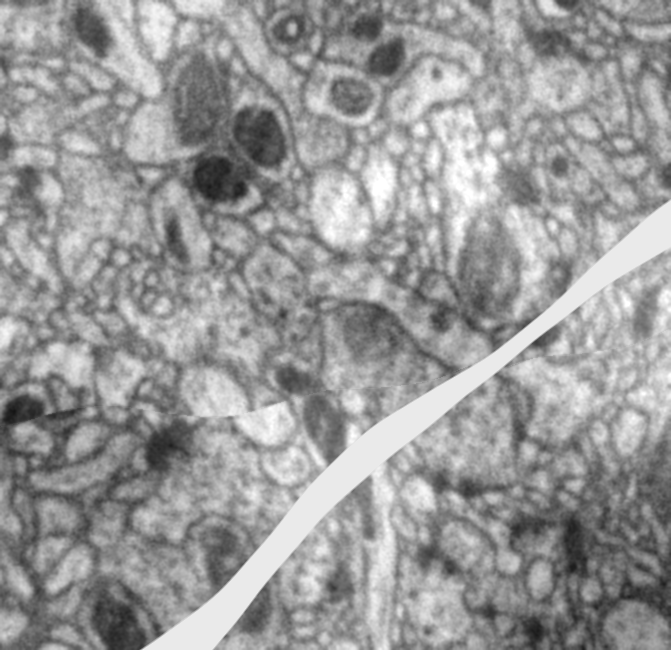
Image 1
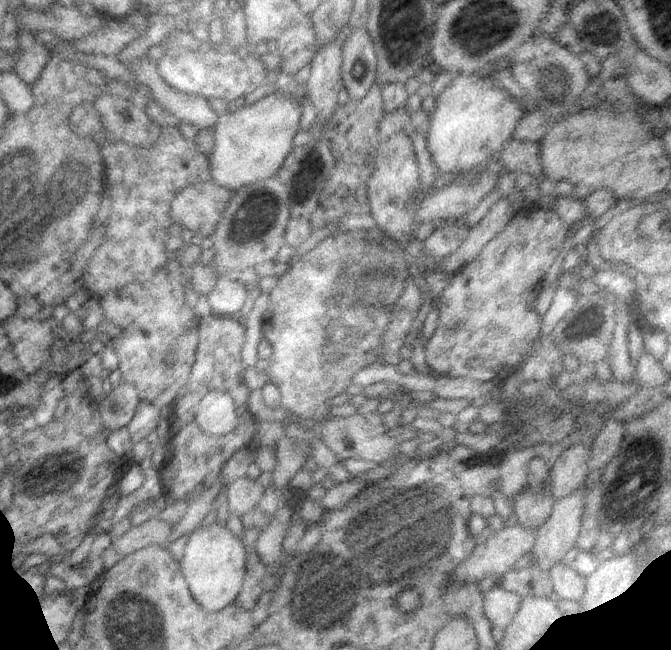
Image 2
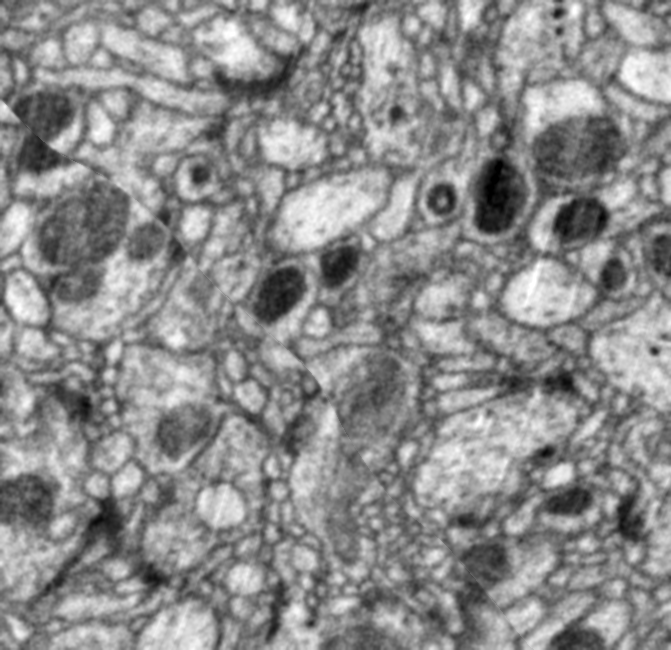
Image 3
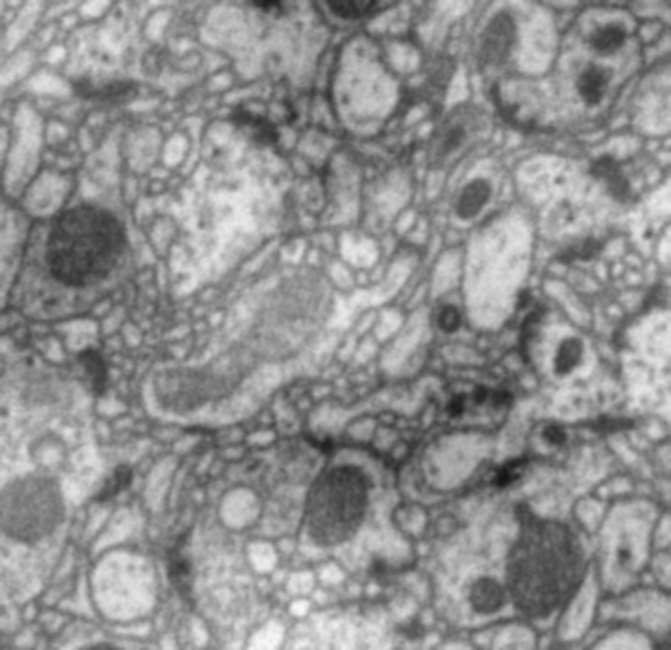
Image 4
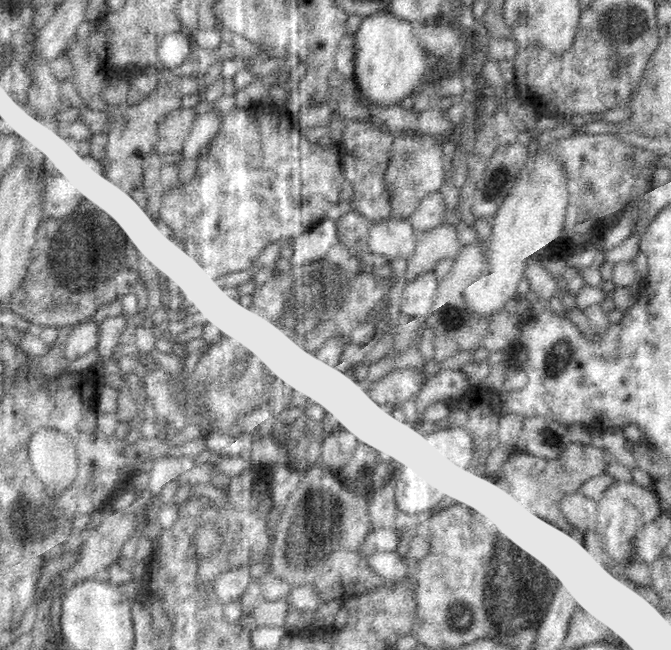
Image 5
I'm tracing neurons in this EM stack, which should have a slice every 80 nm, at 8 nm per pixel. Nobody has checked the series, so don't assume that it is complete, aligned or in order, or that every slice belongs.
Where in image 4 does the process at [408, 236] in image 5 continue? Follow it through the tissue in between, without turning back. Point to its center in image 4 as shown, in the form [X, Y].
[360, 252]

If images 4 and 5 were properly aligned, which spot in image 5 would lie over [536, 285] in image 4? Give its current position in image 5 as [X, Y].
[531, 281]

